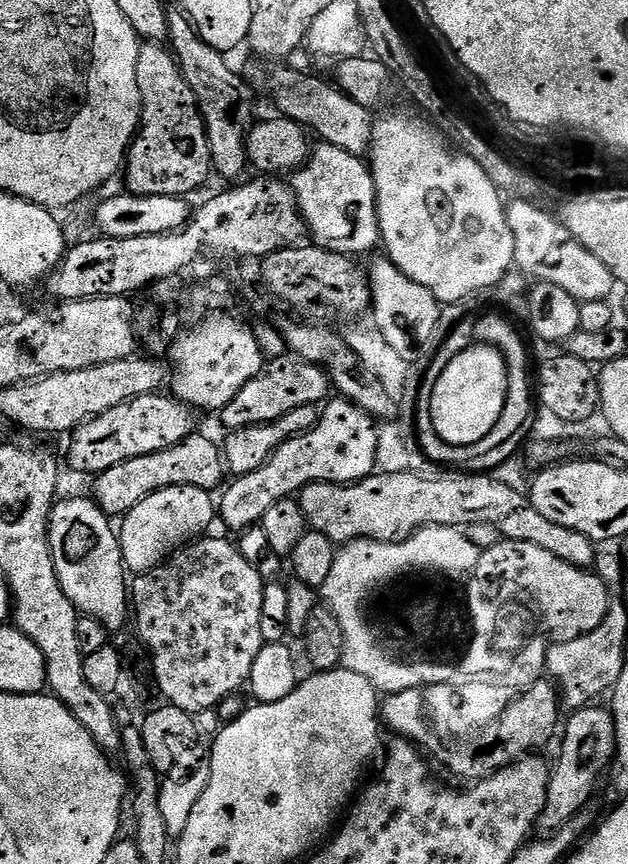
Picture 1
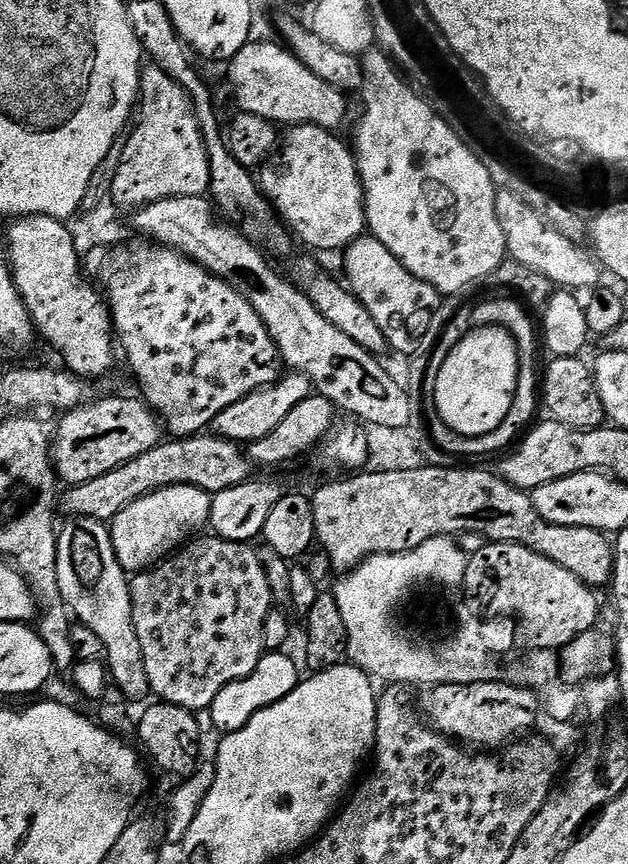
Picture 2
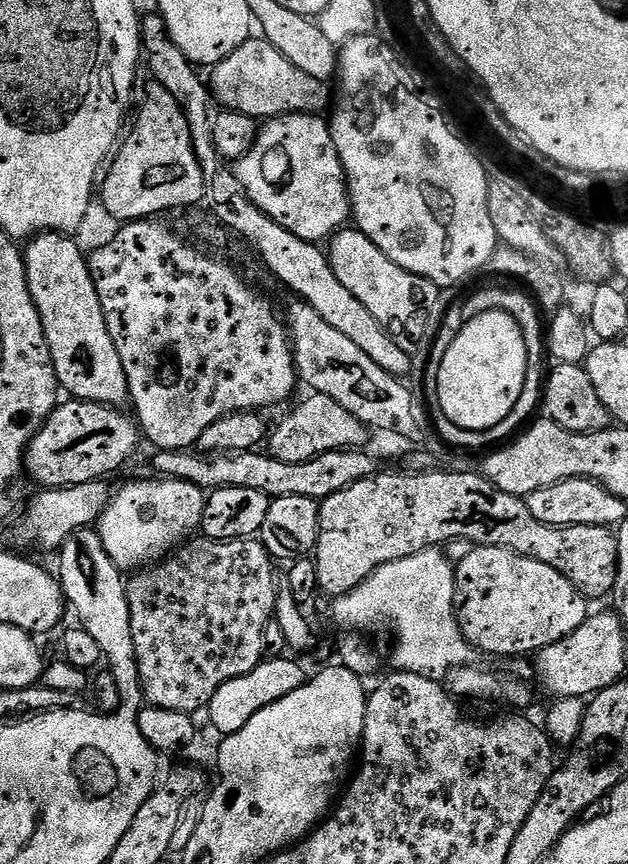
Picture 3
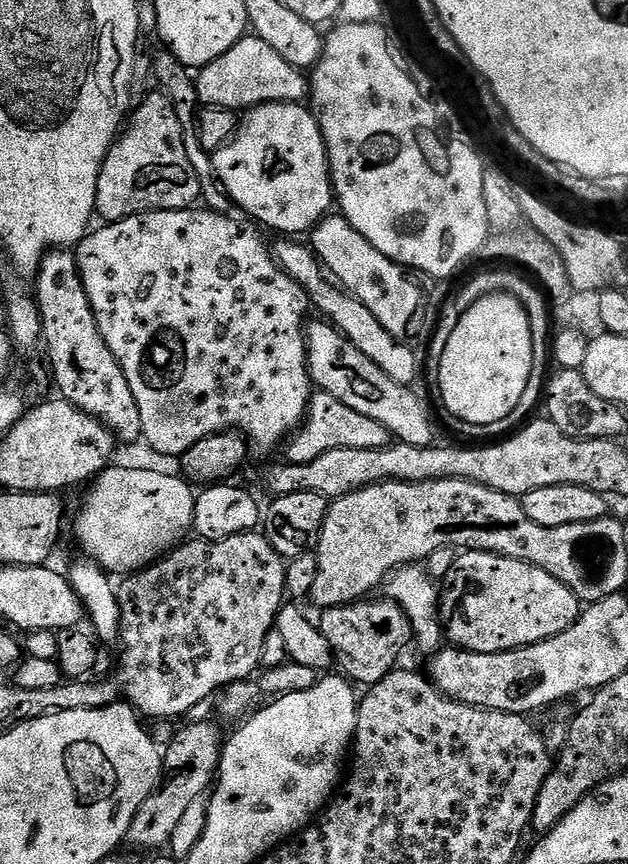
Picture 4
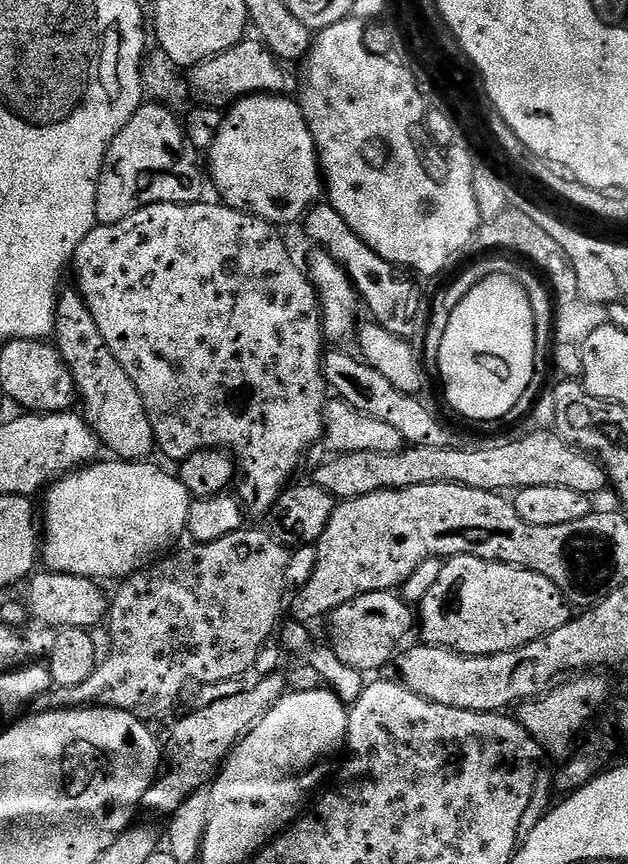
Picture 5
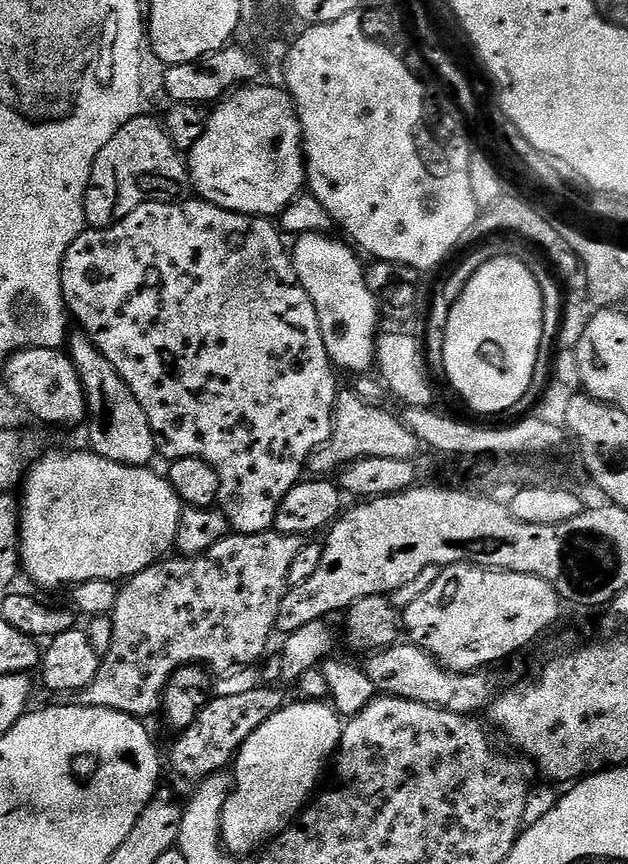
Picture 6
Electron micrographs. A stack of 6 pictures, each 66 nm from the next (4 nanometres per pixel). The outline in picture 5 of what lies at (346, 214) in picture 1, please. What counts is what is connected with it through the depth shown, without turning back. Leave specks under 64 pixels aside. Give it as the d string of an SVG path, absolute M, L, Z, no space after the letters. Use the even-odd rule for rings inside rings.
M261 94L258 96L244 96L237 100L223 113L220 129L216 131L216 137L213 138L211 146L206 150L208 156L208 172L212 175L212 184L216 187L216 192L221 201L227 204L229 208L245 212L251 216L262 218L268 224L281 226L280 224L292 224L303 221L304 215L308 209L317 203L322 196L322 173L320 171L320 160L316 157L316 143L310 134L310 126L306 122L304 112L300 109L299 103L295 99L287 100L289 97L284 94Z

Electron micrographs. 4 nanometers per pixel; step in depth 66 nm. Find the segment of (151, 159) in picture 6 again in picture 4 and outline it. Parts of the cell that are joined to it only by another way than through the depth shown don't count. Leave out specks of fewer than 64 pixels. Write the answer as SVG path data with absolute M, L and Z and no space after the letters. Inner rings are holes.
M160 90L153 91L131 113L126 127L104 159L98 174L95 215L99 219L101 216L101 221L111 222L140 212L190 208L201 196L202 181L194 166L190 166L182 122L168 97Z

